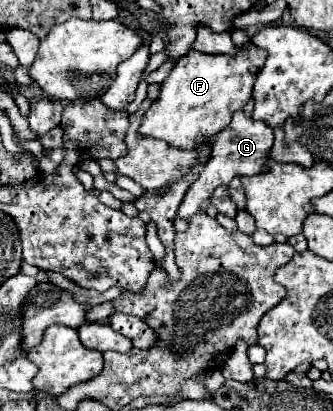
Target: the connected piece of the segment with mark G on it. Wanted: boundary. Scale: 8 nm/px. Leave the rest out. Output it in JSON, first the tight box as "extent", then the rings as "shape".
{"extent":[177,102,273,218],"shape":[[[249,102],[241,110],[237,110],[233,114],[231,124],[217,134],[217,138],[213,140],[213,146],[211,146],[209,160],[205,162],[205,168],[199,172],[197,180],[187,190],[185,200],[179,206],[177,216],[187,218],[189,214],[195,214],[195,210],[207,208],[213,190],[221,184],[231,182],[235,176],[253,176],[253,174],[267,172],[267,168],[269,168],[267,158],[269,158],[269,152],[273,148],[273,128],[269,128],[265,122],[253,120],[251,112],[253,112],[253,104]]]}

